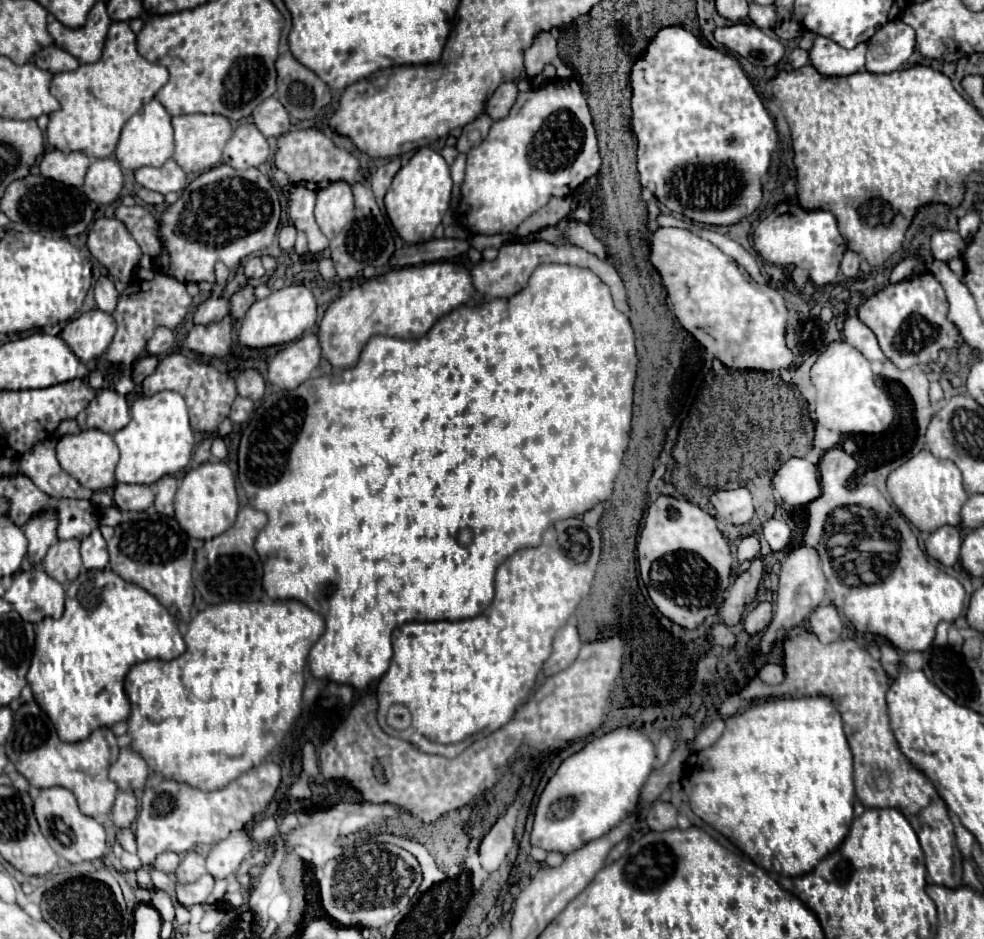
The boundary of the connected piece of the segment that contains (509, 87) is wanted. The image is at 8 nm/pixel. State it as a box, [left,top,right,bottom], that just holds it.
[486,83,518,121]

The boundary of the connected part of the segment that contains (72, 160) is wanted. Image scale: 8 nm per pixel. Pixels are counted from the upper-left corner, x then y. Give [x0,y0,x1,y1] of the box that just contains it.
[40,149,90,187]

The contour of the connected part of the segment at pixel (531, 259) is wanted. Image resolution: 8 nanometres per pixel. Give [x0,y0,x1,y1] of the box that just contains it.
[472,239,628,315]

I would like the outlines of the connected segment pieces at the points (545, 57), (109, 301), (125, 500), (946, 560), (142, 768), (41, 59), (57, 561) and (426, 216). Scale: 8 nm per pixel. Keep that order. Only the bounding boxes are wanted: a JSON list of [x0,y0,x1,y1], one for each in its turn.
[[524,31,558,77],[94,277,118,313],[114,485,154,511],[926,525,962,567],[108,747,148,791],[32,45,80,73],[42,539,82,583],[384,147,454,243]]

